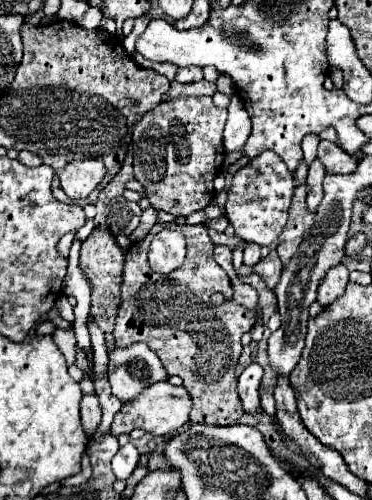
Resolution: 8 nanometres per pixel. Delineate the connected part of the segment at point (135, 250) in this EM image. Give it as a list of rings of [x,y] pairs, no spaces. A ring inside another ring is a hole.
[[[161,224],[151,228],[151,232],[143,240],[135,242],[125,254],[125,272],[121,284],[123,302],[113,328],[115,344],[127,346],[145,342],[159,356],[169,376],[183,378],[183,386],[193,400],[189,416],[191,424],[231,426],[243,416],[235,376],[235,366],[243,350],[241,336],[253,328],[257,318],[245,306],[231,302],[231,282],[223,268],[213,260],[215,246],[205,224],[181,226],[181,232],[187,238],[187,258],[183,266],[167,276],[155,274],[147,262],[147,248],[151,238],[161,228],[177,228],[177,224]],[[215,292],[223,294],[225,304],[213,306],[211,296]]]

